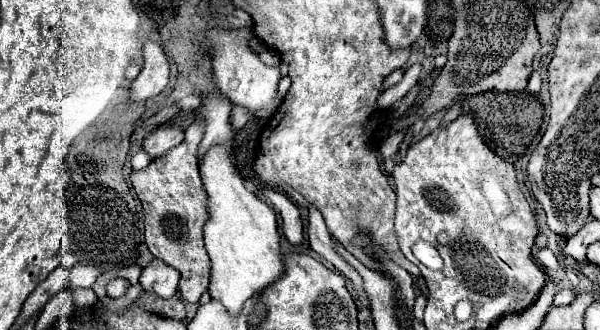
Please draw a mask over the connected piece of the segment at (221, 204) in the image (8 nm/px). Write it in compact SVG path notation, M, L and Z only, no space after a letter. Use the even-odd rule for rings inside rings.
M212 148L200 164L200 176L208 192L210 218L204 226L204 242L212 260L210 296L220 300L230 312L240 312L246 298L266 288L282 274L280 234L274 210L256 194L244 188L244 180L234 166L236 150Z

